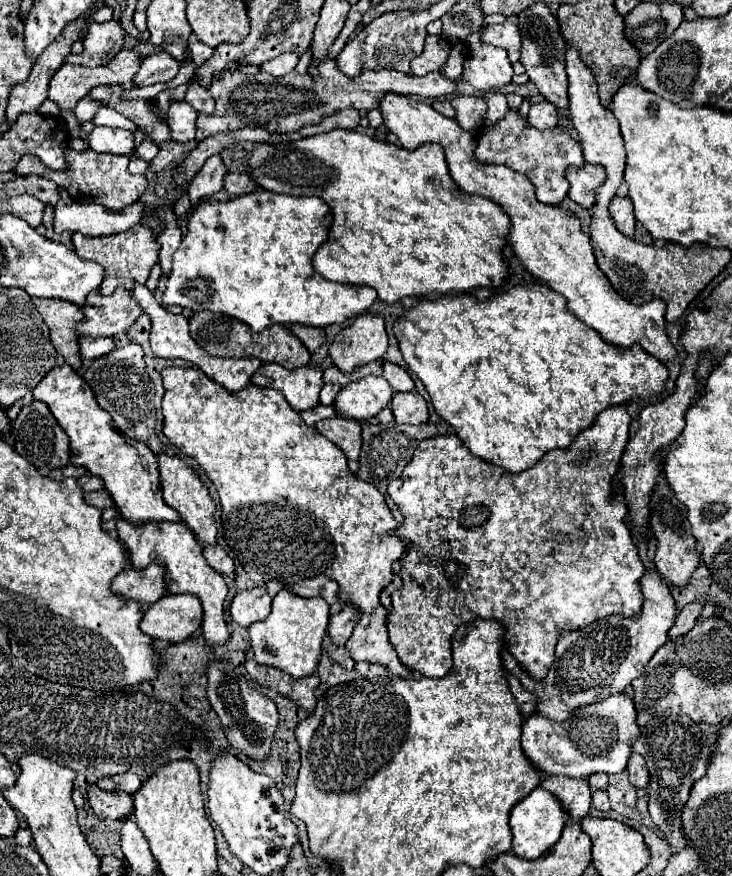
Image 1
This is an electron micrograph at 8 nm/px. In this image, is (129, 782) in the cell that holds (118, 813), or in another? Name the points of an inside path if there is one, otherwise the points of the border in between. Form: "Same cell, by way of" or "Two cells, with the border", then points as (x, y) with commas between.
Two cells, with the border (95, 784), (97, 787), (100, 787), (102, 788), (102, 790), (105, 791), (122, 791), (132, 795)

